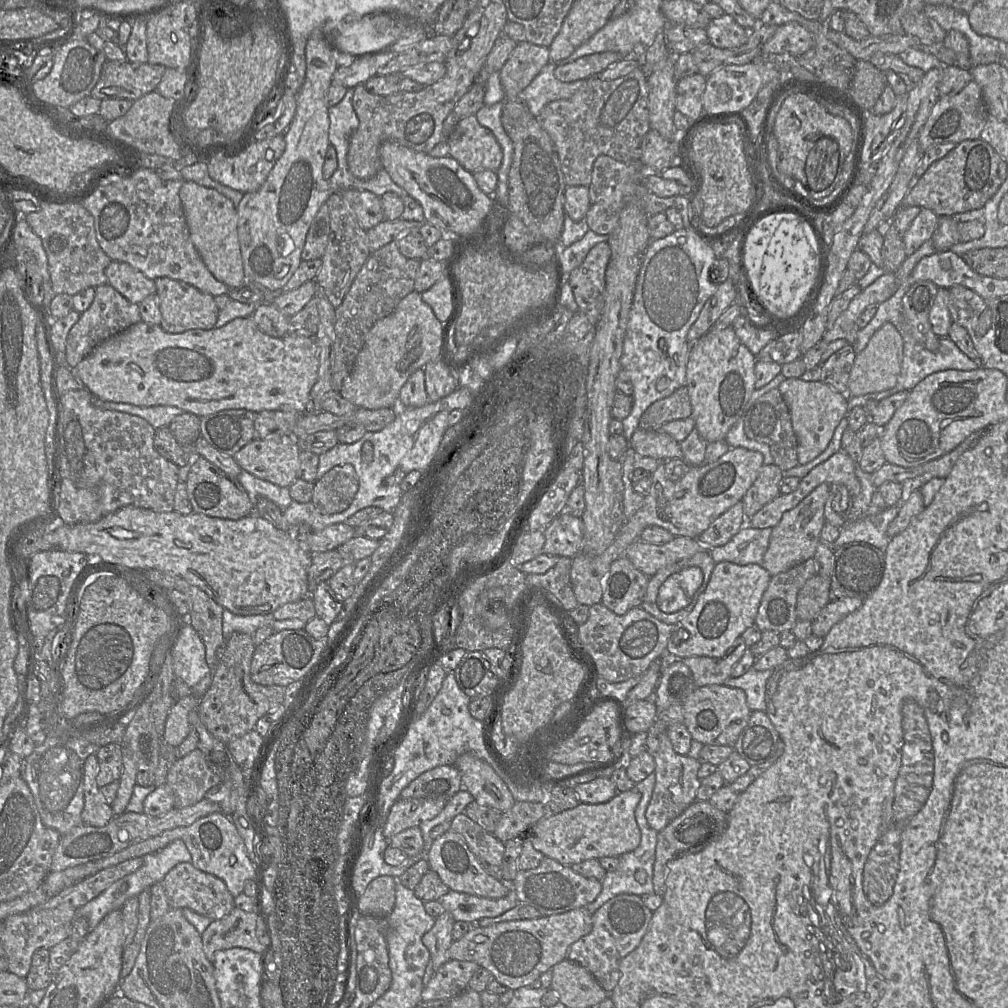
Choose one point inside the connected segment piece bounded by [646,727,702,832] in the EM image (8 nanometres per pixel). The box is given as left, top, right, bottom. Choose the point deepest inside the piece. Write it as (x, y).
(676, 785)

